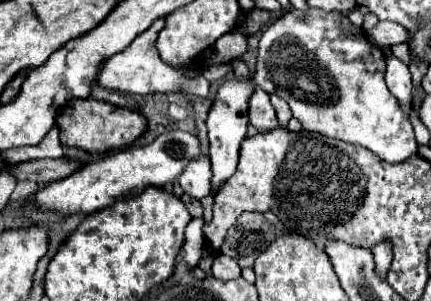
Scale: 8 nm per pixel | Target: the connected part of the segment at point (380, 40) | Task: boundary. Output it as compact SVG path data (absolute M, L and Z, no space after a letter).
M379 22L373 30L367 32L367 36L377 46L393 46L407 42L407 38L411 38L411 30L399 26L397 22Z

